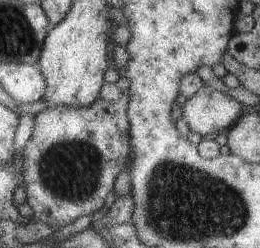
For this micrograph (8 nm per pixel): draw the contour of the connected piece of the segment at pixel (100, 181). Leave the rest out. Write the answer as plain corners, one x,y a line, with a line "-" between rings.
129,77
114,83
105,82
97,101
91,107
49,107
34,117
34,130
23,148
23,178
29,205
33,208
32,220
59,227
75,223
85,215
103,212
107,195
115,191
121,171
127,167
131,148
131,120
128,112
131,99

